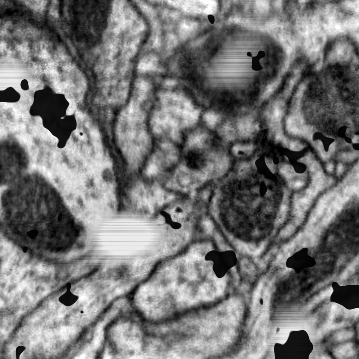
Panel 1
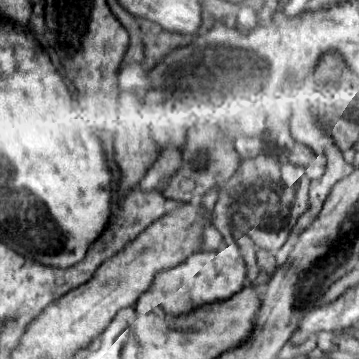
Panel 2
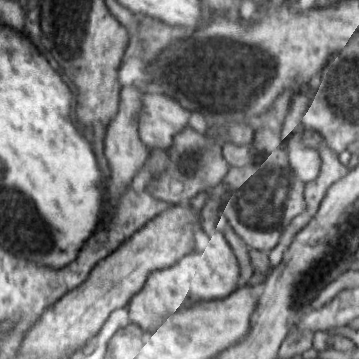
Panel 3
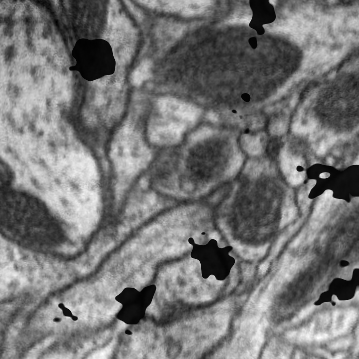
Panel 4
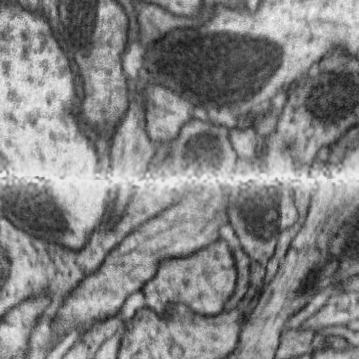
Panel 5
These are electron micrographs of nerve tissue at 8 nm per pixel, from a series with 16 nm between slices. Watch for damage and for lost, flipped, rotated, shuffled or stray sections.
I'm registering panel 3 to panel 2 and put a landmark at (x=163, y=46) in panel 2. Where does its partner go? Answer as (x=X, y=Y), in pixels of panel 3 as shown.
(x=164, y=41)

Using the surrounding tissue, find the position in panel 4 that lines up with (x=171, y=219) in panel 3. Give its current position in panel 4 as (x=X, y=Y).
(x=181, y=215)

